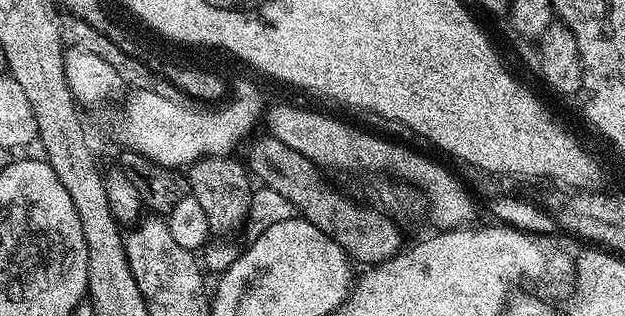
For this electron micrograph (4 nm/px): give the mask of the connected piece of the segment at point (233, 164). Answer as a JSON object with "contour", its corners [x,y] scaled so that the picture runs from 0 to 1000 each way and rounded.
{"contour":[[[362,487],[341,494],[339,500],[322,500],[307,513],[296,538],[304,623],[312,627],[315,646],[322,646],[322,658],[328,668],[328,687],[334,696],[339,744],[344,747],[370,747],[374,728],[382,728],[387,715],[392,715],[405,665],[405,627],[402,639],[402,576],[405,579],[405,563],[394,522],[384,503],[381,513],[379,503],[381,497]]]}

